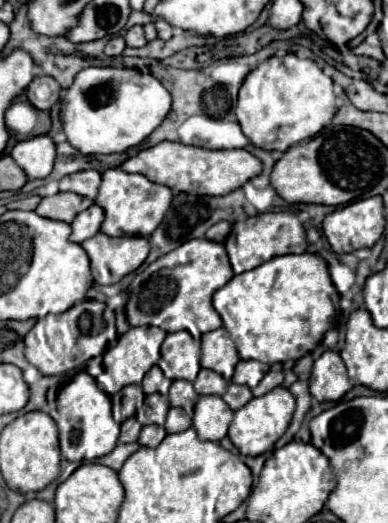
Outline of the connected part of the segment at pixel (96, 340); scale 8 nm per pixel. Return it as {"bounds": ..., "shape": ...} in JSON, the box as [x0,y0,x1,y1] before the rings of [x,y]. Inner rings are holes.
{"bounds":[25,300,109,376],"shape":[[[85,300],[85,302],[75,304],[73,308],[69,308],[63,314],[47,314],[45,318],[37,320],[33,330],[29,330],[29,334],[25,336],[25,356],[35,368],[39,368],[41,374],[45,374],[45,376],[63,374],[67,370],[81,366],[89,358],[95,358],[105,352],[105,348],[109,344],[109,338],[105,336],[105,332],[99,332],[99,336],[89,336],[89,334],[83,334],[79,328],[79,318],[81,318],[81,314],[85,314],[89,310],[89,304],[91,302]]]}

